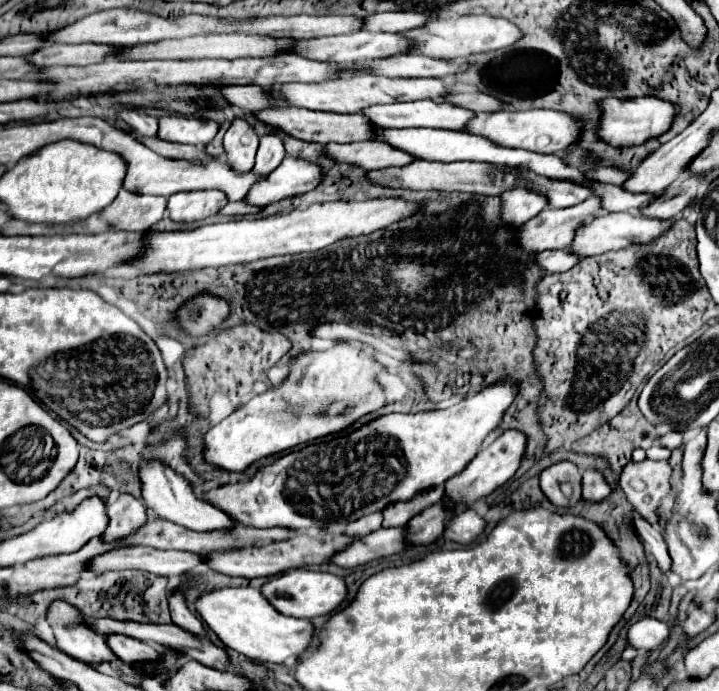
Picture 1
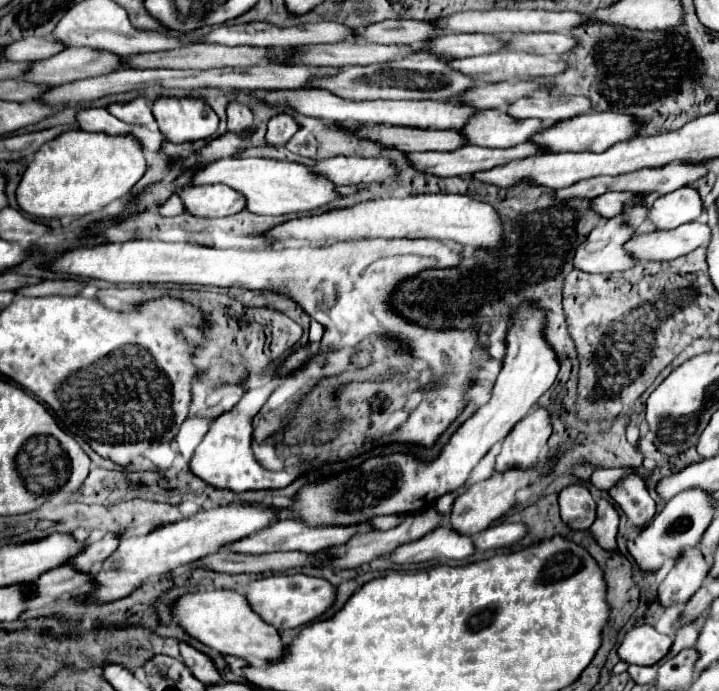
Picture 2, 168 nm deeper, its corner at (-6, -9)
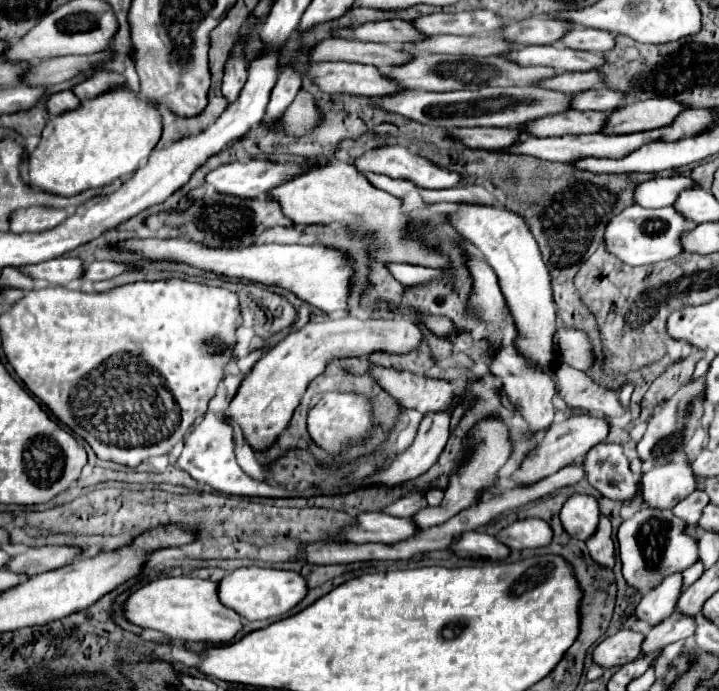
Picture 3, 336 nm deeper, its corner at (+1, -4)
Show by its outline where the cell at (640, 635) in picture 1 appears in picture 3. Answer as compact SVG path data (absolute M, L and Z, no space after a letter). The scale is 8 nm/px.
M620 630L614 636L602 640L594 648L592 662L602 668L614 668L614 666L624 666L626 662L634 662L640 656L642 640L644 636L640 632Z

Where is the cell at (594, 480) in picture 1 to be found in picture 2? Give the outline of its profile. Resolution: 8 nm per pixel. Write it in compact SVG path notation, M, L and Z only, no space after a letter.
M597 499L597 519L591 525L591 533L595 535L597 543L605 549L615 549L617 527L619 527L619 515L615 507L605 499Z

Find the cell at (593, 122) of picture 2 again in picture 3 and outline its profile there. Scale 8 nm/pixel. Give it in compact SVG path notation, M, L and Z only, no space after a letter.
M654 98L636 104L626 104L618 108L606 120L606 134L632 134L670 126L674 118L686 110L684 102L674 102L674 98Z

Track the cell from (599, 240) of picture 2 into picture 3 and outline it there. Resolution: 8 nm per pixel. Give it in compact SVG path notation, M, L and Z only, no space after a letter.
M630 206L622 210L616 218L610 220L606 226L604 242L608 250L618 256L624 264L630 266L642 266L642 264L654 264L660 260L670 260L678 254L682 254L682 244L680 238L690 232L694 224L690 224L688 218L678 214L678 210L672 208L642 208L642 206Z

